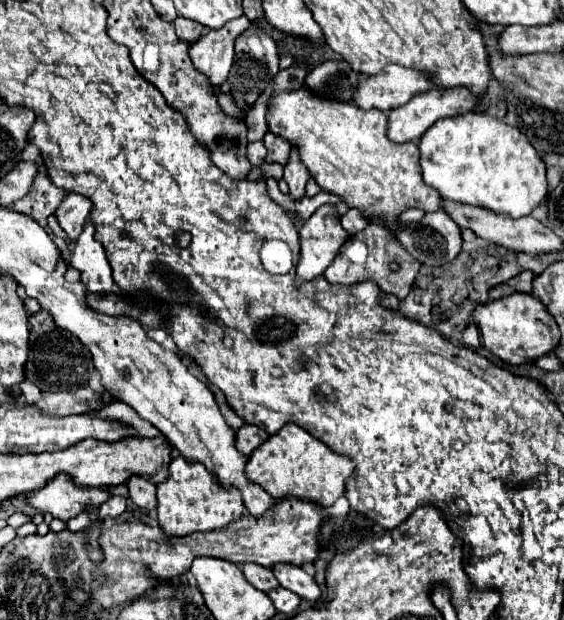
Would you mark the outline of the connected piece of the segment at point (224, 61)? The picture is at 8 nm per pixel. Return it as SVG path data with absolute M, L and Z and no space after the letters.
M240 16L236 20L226 22L220 30L210 30L208 34L200 36L196 44L192 44L190 58L196 70L208 76L212 86L220 86L226 80L234 60L232 42L248 26L250 26L248 18Z

